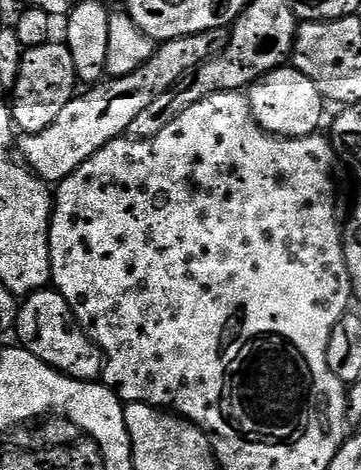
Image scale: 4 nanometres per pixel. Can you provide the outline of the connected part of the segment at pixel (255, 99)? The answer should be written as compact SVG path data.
M292 67L272 69L271 72L248 86L247 96L253 118L259 123L259 127L263 127L269 133L274 133L276 137L314 136L320 130L317 128L320 127L321 116L324 115L325 108L327 108L326 102L319 95L319 87L315 87L315 83L311 83L311 79L307 79L307 75L303 75Z

